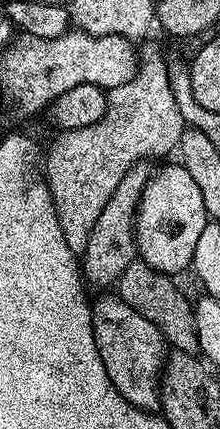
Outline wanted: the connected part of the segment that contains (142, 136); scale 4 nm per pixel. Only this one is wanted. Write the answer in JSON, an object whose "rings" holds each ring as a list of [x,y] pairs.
{"rings":[[[153,53],[150,57],[140,58],[137,73],[130,81],[108,90],[103,119],[82,129],[71,129],[60,134],[62,137],[50,147],[49,153],[47,149],[43,172],[53,196],[53,205],[57,209],[59,227],[63,227],[63,239],[67,239],[67,247],[71,247],[73,253],[84,253],[95,221],[99,219],[103,207],[107,207],[107,199],[111,199],[115,187],[119,187],[119,179],[123,179],[127,170],[138,161],[149,161],[153,156],[161,157],[172,149],[174,152],[180,146],[186,128],[183,115],[179,113],[179,103],[175,103],[171,72],[165,66],[164,59]]]}

